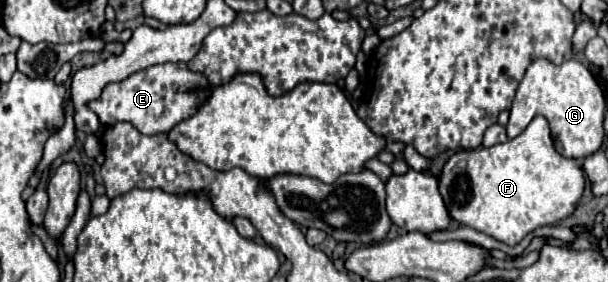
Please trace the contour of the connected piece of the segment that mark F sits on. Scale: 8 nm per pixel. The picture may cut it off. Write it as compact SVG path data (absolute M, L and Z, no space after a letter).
M537 115L521 135L507 143L463 149L449 157L439 177L439 191L457 223L517 245L537 227L573 215L585 191L585 173L575 161L557 153L547 119Z

